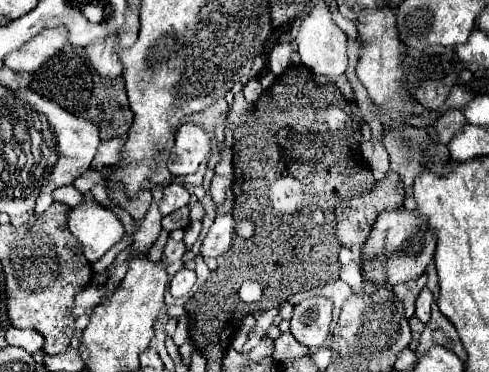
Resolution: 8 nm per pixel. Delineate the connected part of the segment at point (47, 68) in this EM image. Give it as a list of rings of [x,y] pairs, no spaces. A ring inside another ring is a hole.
[[[66,45],[58,55],[54,55],[54,59],[50,59],[50,63],[44,63],[32,75],[30,89],[44,95],[46,99],[56,101],[60,107],[74,113],[76,117],[82,117],[98,125],[100,139],[114,139],[114,137],[124,139],[132,127],[134,113],[128,107],[128,95],[122,77],[102,79],[102,75],[98,75],[90,67],[86,53],[72,45]]]

